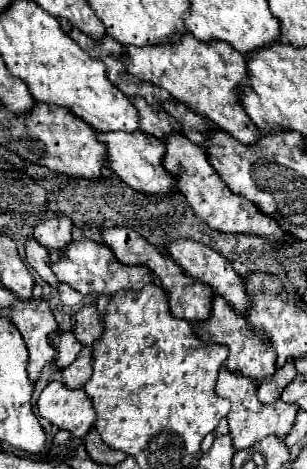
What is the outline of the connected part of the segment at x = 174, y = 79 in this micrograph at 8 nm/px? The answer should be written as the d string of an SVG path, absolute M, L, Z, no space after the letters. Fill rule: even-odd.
M188 32L176 44L162 44L154 48L126 48L126 58L120 60L126 62L126 68L132 76L168 90L178 102L186 104L192 112L208 118L218 130L228 132L238 142L254 146L262 138L260 130L240 104L242 82L246 82L248 78L246 58L238 56L238 52L234 52L234 48L230 48L228 44L202 44Z

